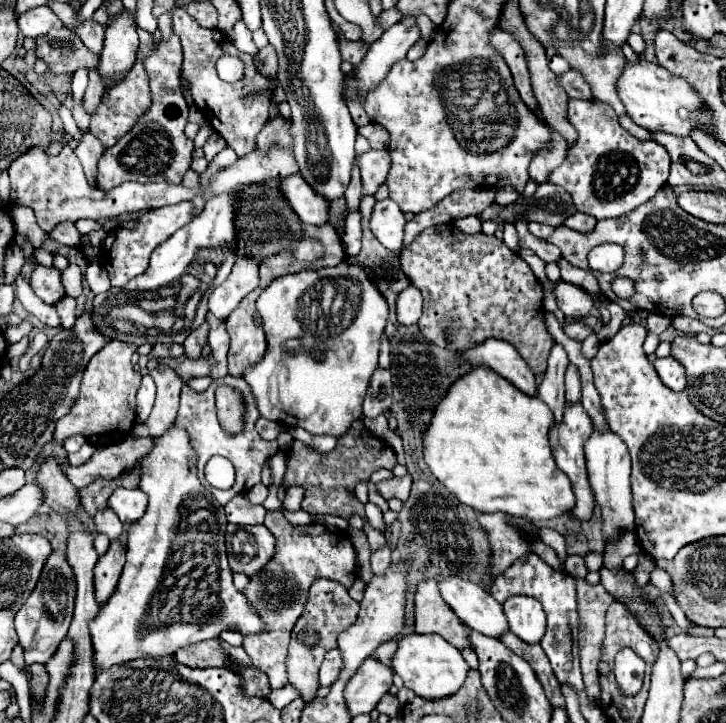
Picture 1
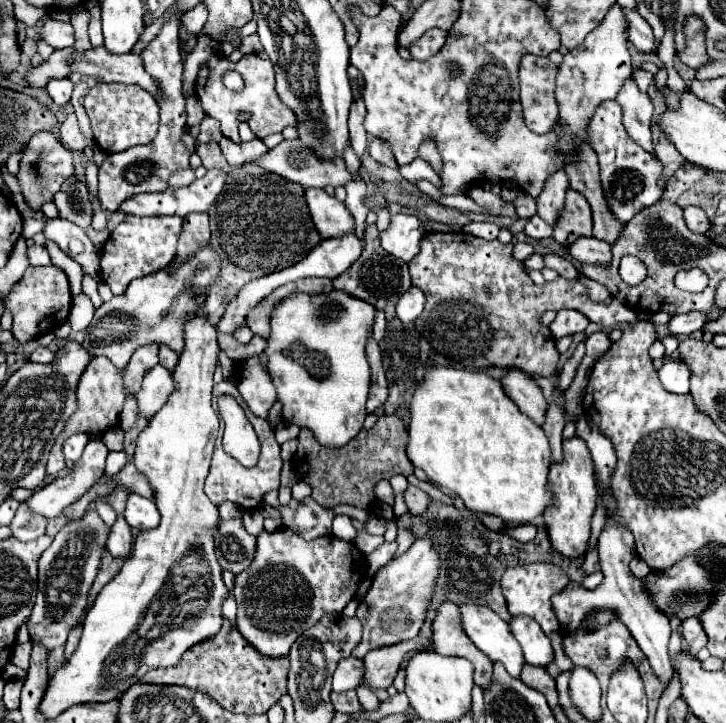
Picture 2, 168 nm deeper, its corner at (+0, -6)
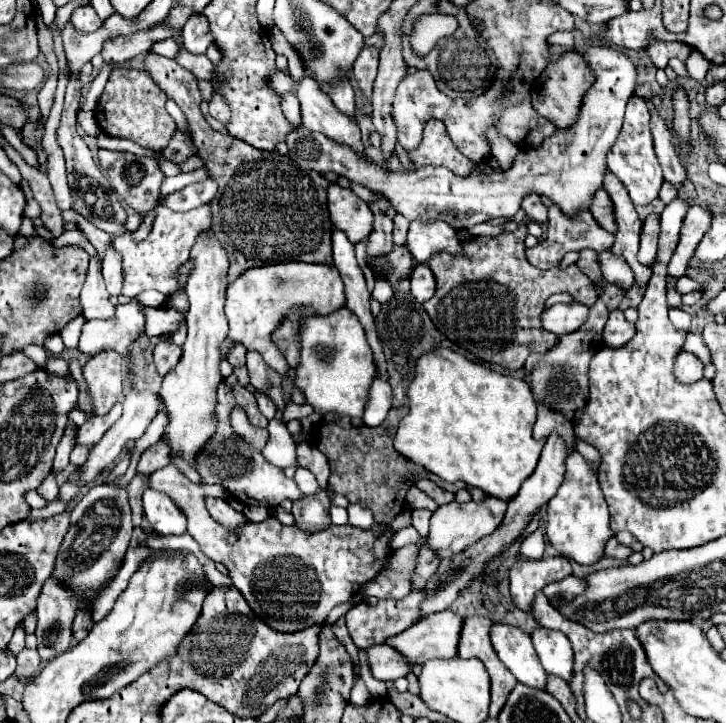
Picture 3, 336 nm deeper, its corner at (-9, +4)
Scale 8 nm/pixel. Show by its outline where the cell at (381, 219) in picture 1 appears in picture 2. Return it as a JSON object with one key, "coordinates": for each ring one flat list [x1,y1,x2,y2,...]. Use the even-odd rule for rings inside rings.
{"coordinates":[[398,213,390,217,390,227,380,233,380,243,384,251,408,263,420,251,422,237,424,231,420,229,420,221,414,215]]}

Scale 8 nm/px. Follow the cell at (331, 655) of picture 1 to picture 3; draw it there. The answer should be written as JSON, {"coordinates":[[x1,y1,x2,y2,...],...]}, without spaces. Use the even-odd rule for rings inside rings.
{"coordinates":[[385,643,369,647,367,655,369,655,371,673,379,681,395,681,399,677,405,677,417,665,417,663,405,661,401,653,397,653,395,649,391,649,391,645,385,645]]}

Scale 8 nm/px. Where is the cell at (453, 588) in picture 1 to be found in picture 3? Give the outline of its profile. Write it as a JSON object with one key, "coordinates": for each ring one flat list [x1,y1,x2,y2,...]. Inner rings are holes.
{"coordinates":[[495,623,491,629,491,641,499,659,519,683,535,689,545,689,547,673,541,669,531,637,527,633,517,627]]}

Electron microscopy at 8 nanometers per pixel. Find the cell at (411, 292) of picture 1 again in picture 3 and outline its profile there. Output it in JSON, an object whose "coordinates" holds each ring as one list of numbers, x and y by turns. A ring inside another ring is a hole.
{"coordinates":[[417,265,411,273,411,293,413,297,423,303,433,297,435,293,435,275,429,265]]}

